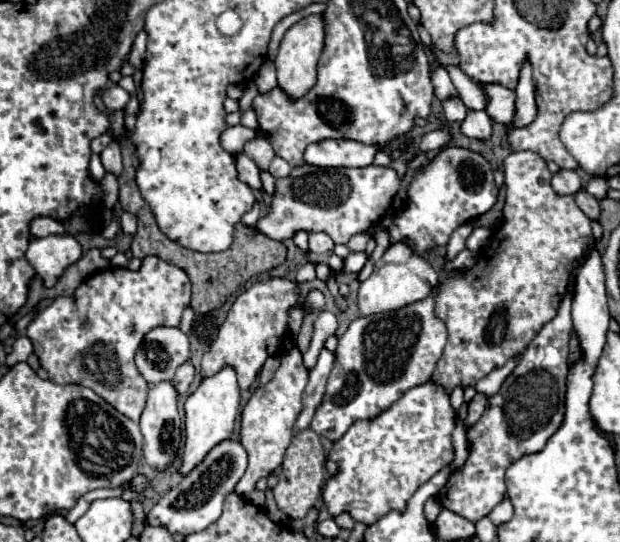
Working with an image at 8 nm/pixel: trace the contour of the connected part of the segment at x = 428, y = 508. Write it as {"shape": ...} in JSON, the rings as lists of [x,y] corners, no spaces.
{"shape":[[[430,497],[430,499],[426,501],[426,505],[424,505],[424,513],[426,513],[426,519],[428,519],[430,523],[434,523],[440,511],[442,511],[442,505],[440,505],[440,503],[438,503],[434,497]]]}

